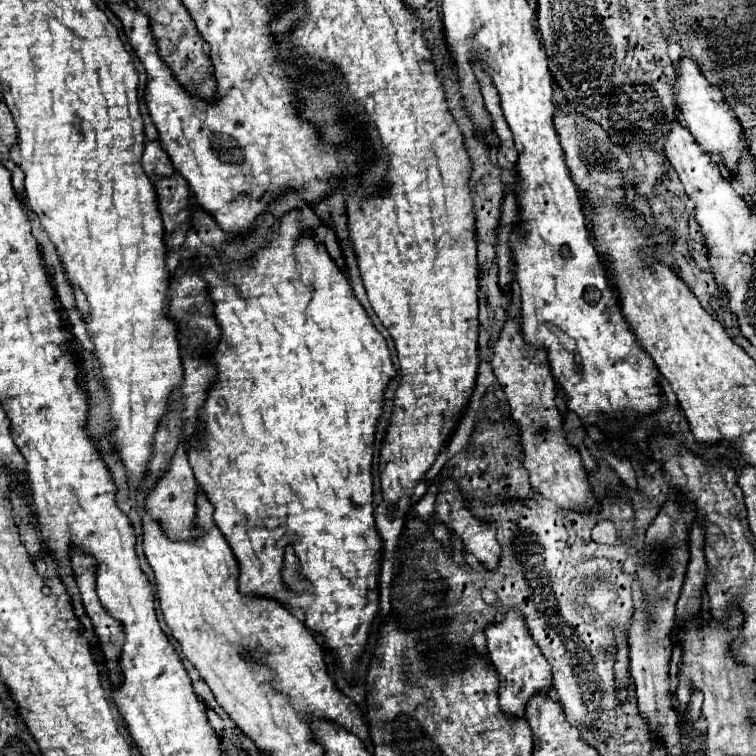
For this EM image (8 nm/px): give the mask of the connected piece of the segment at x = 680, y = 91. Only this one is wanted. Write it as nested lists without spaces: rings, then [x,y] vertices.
[[[683,59],[677,67],[677,83],[675,83],[675,93],[679,99],[679,109],[683,113],[685,127],[695,135],[697,145],[715,157],[717,165],[729,175],[729,179],[741,179],[737,173],[737,167],[743,159],[753,159],[755,157],[749,153],[749,143],[741,131],[741,125],[731,111],[729,105],[723,101],[723,93],[719,87],[711,85],[699,71],[699,65],[693,59]]]

